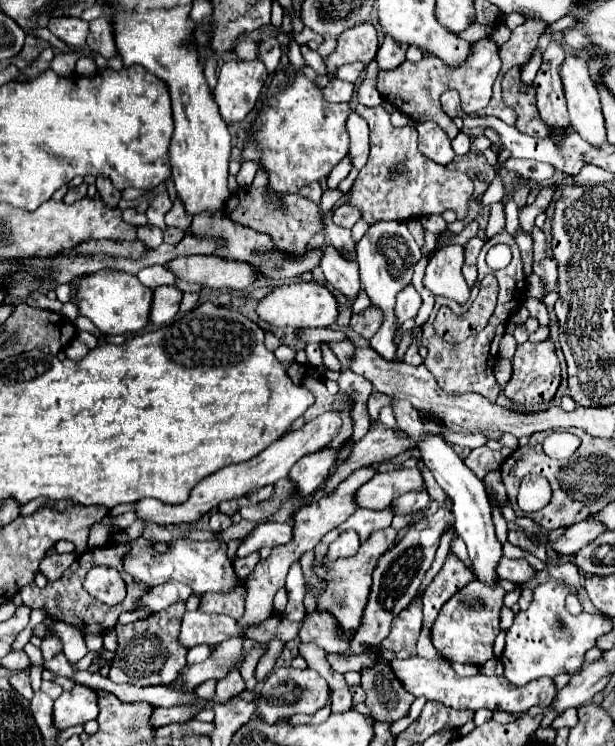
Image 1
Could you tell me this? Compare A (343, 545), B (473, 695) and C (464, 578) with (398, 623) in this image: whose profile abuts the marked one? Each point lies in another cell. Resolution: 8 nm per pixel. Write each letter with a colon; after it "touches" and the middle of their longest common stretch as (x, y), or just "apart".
A: apart
B: touches (405, 658)
C: touches (422, 611)

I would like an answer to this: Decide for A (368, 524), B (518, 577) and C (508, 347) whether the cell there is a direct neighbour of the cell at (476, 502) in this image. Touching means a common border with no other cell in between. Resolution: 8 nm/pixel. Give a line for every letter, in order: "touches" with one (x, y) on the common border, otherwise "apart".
A: apart
B: touches (497, 567)
C: apart

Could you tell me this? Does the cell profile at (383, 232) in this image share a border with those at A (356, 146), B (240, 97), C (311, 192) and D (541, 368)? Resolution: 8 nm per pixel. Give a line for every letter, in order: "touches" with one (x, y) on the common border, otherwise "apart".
A: apart
B: apart
C: apart
D: apart

